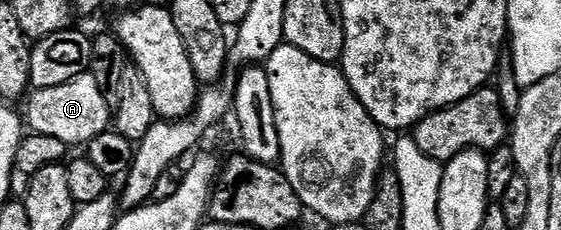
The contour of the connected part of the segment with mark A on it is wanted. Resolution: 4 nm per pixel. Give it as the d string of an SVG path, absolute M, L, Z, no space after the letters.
M87 72L68 80L68 84L34 90L25 99L25 125L35 134L56 136L56 140L64 140L67 144L85 144L100 136L111 125L112 106L111 103L110 106L106 103L102 86L92 75L93 73Z

